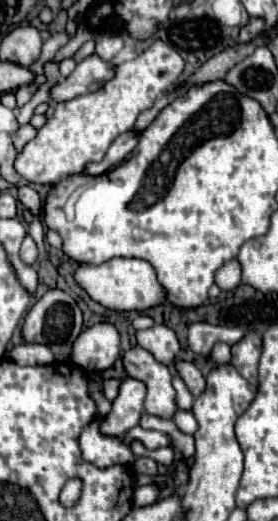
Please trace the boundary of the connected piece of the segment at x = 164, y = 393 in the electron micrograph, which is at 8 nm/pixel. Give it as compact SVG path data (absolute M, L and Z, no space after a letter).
M141 346L125 352L123 366L129 376L135 376L147 384L145 412L159 418L173 418L179 408L175 402L175 388L171 386L171 370L157 362L153 354Z

